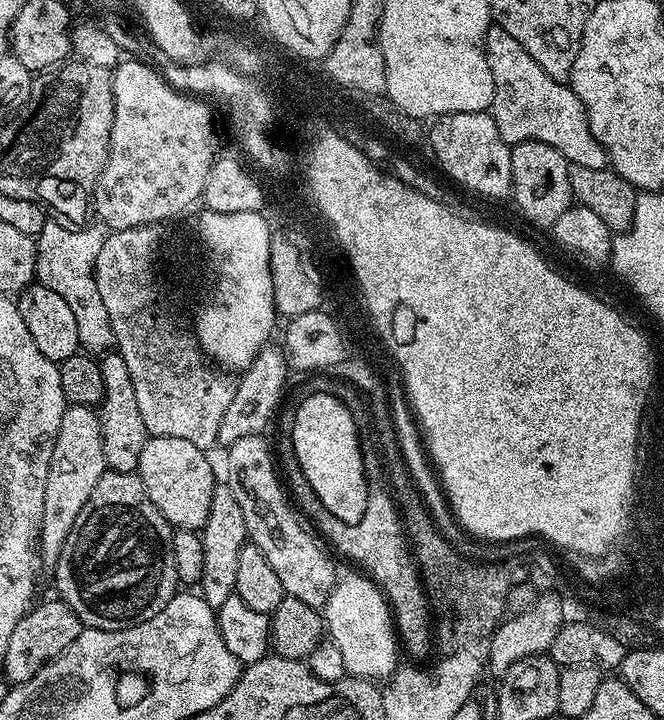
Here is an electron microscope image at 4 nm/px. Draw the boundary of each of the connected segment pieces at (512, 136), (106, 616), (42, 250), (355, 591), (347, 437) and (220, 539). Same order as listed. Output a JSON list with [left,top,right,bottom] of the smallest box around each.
[[484,27,609,170],[56,470,181,630],[36,218,114,354],[322,574,398,682],[291,394,368,524],[198,483,248,609]]

